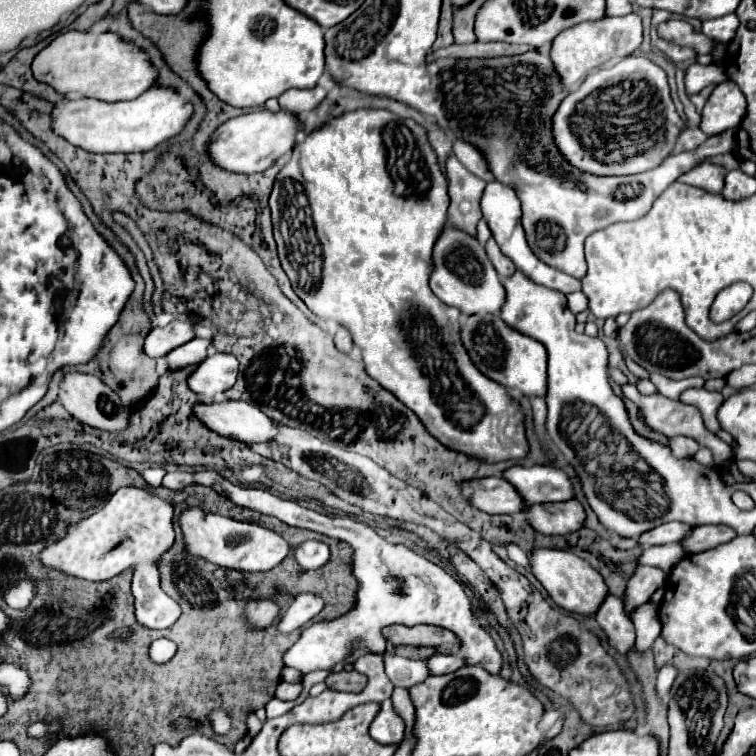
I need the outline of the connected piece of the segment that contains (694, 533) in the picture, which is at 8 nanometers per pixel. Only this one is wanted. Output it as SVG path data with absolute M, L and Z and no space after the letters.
M694 526L690 530L690 536L680 544L686 554L698 554L718 544L730 542L732 538L736 538L736 532L728 526Z

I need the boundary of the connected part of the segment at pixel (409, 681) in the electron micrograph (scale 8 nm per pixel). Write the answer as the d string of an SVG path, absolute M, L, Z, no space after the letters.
M382 654L382 656L384 656L384 664L386 664L386 674L394 682L394 686L406 688L406 686L422 682L424 678L430 676L430 672L422 660L410 660L410 658L386 656L386 654Z

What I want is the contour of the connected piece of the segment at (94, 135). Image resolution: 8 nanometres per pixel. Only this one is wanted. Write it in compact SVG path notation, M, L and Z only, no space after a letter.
M150 88L142 96L126 102L102 102L94 98L68 100L52 110L54 130L66 138L70 144L100 154L130 154L130 152L150 152L162 142L178 136L190 122L194 108L190 102L174 88Z

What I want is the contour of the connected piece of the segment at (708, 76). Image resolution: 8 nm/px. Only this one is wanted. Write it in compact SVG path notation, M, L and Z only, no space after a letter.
M692 64L685 74L685 88L688 94L698 94L700 90L710 86L710 84L719 84L728 80L725 66L710 64L710 66L700 66Z

